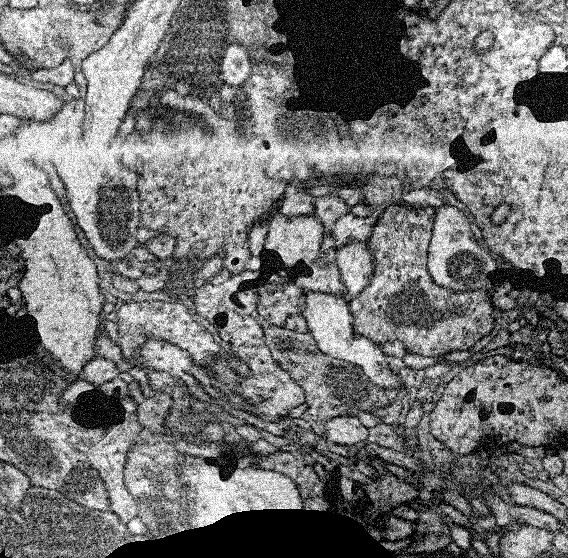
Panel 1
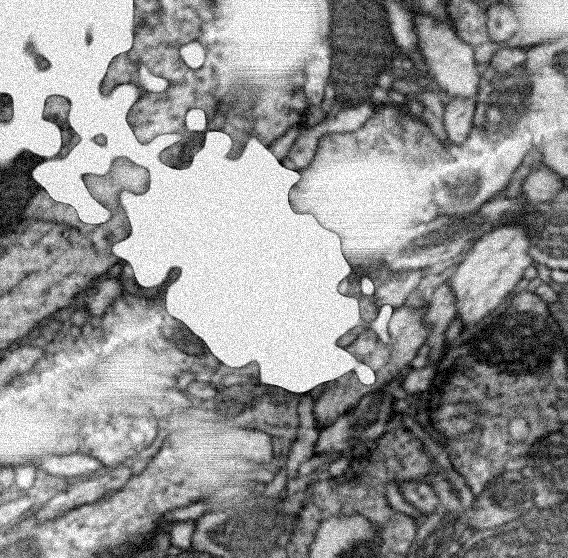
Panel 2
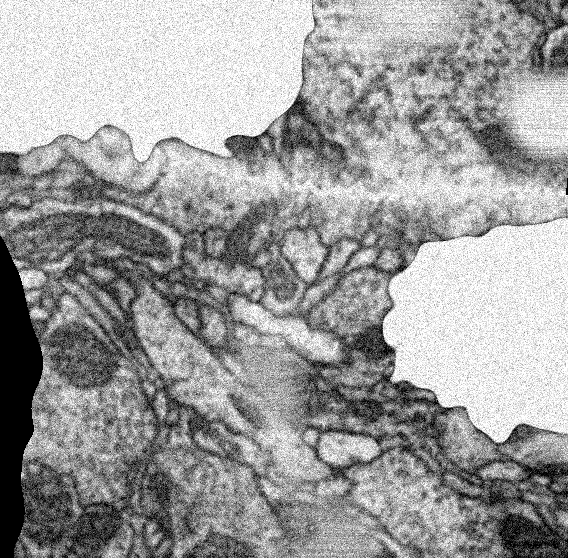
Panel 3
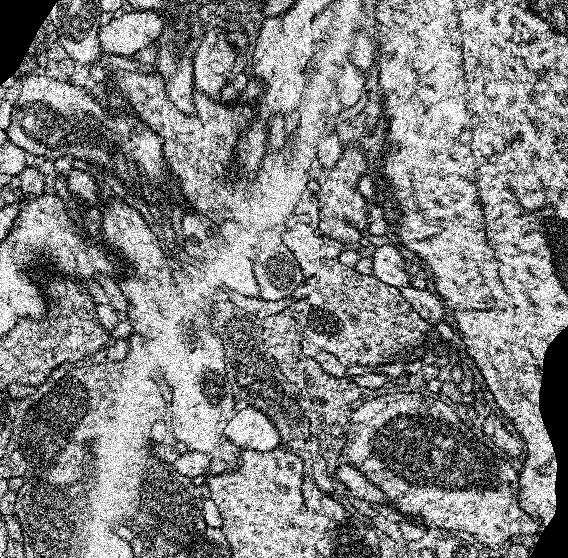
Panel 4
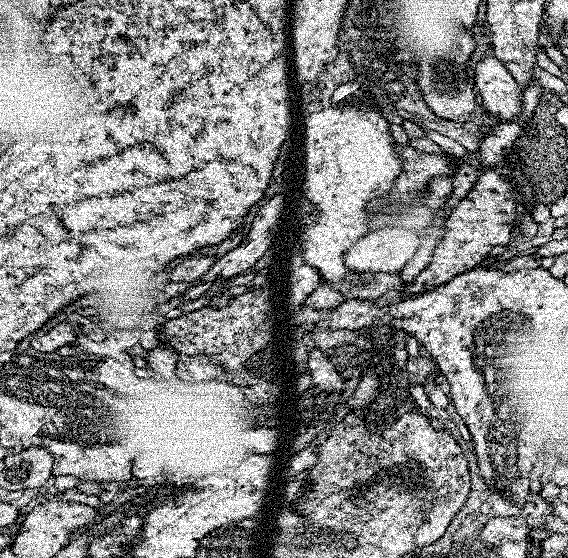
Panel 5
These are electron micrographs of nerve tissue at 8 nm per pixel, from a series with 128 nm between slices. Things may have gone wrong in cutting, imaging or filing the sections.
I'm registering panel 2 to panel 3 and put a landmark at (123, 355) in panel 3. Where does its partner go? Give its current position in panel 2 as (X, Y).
(458, 340)

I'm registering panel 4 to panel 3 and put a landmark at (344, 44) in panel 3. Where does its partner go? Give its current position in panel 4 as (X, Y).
(474, 97)

